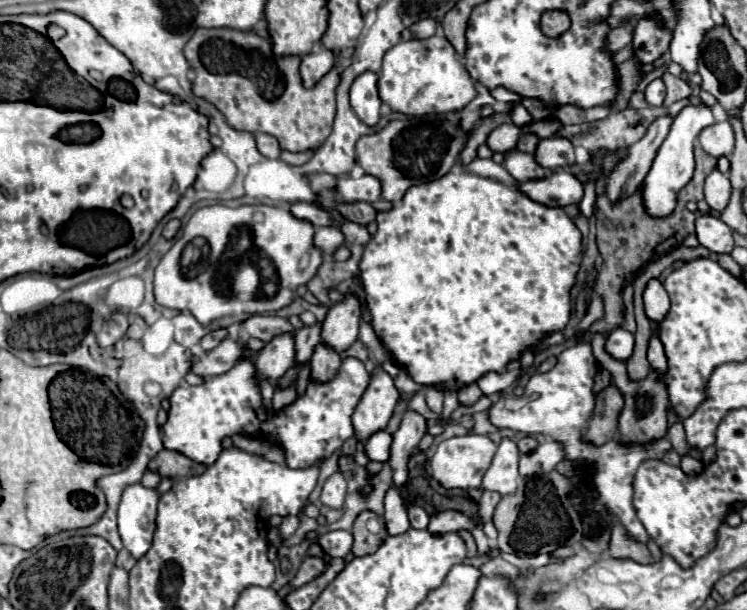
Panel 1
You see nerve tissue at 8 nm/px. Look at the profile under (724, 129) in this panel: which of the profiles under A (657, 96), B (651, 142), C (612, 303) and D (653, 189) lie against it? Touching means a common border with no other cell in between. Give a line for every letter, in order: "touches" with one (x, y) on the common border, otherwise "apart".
A: apart
B: apart
C: touches (708, 153)
D: touches (701, 130)

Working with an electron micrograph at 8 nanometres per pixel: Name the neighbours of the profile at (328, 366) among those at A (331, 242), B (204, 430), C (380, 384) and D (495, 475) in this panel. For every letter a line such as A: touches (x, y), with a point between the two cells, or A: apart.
A: apart
B: touches (333, 378)
C: apart
D: apart

